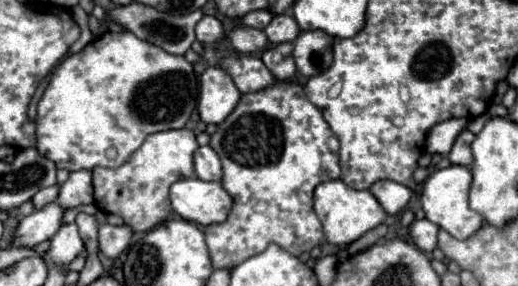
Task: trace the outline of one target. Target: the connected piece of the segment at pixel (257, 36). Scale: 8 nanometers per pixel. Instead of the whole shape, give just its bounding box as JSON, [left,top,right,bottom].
[230,27,268,55]

